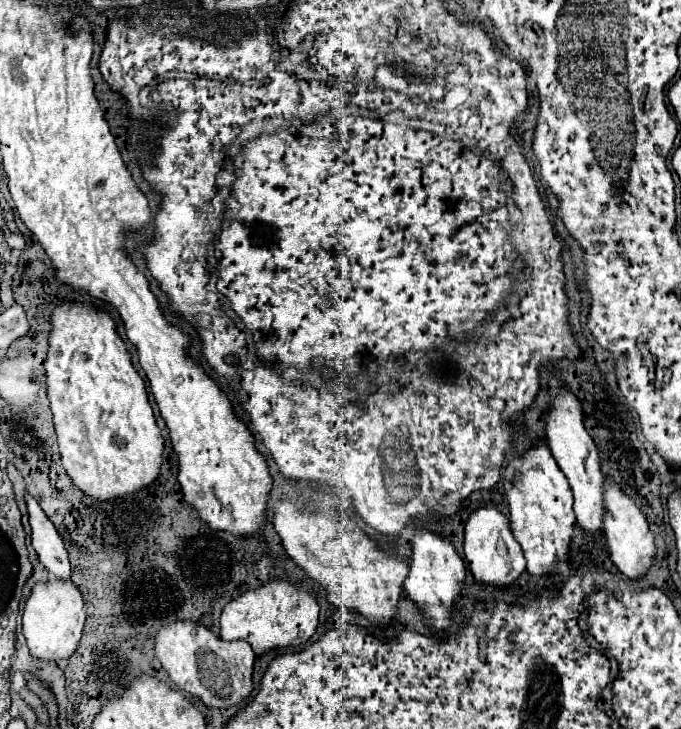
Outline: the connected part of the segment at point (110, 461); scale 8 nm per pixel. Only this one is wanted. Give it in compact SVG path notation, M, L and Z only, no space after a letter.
M62 302L54 308L50 324L50 350L44 368L48 376L48 400L54 414L64 470L82 492L102 502L124 498L142 490L158 476L164 454L164 438L156 426L146 384L132 364L128 346L120 338L114 318L110 312L90 302Z

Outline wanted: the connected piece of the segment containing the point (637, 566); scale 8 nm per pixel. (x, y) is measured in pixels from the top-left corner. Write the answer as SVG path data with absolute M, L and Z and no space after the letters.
M604 476L602 494L604 494L602 526L604 526L604 536L608 542L612 562L628 578L640 578L646 574L646 570L650 568L652 558L654 558L654 536L648 528L648 522L646 522L644 514L640 512L640 508L634 504L634 500L626 494L624 486L618 484L614 478Z

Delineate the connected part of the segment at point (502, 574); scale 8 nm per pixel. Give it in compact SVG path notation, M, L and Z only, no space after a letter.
M494 504L480 506L468 516L464 526L464 554L474 578L480 584L494 584L496 588L510 586L526 570L526 560L512 534L508 516L504 516Z

